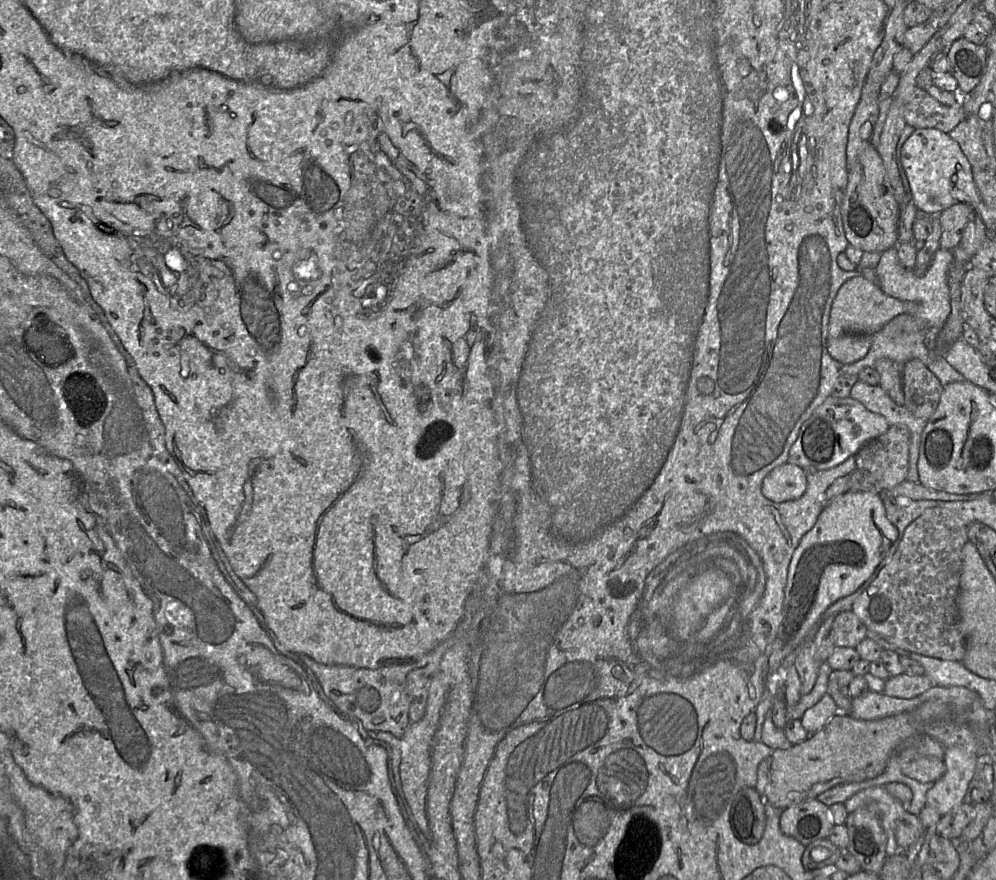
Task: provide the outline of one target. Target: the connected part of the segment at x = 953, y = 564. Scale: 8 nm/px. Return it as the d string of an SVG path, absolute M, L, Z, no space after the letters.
M939 506L928 508L906 527L901 540L892 544L874 574L862 585L863 590L852 605L853 613L867 630L910 654L961 661L966 652L966 637L961 628L957 597L961 552L968 540L968 525L959 517Z

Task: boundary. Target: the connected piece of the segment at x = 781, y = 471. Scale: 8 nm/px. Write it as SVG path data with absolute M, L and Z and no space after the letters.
M790 462L774 468L763 480L762 493L773 502L800 498L807 488L807 472Z

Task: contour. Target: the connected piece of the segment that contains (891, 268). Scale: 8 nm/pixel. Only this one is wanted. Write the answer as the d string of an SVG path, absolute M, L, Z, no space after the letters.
M891 247L881 253L880 260L875 267L877 271L877 283L887 296L901 301L917 300L920 310L919 315L922 317L920 323L928 327L930 331L939 332L951 312L948 272L953 261L952 251L939 249L928 268L922 272L915 268L905 268L902 266L897 257L895 247Z

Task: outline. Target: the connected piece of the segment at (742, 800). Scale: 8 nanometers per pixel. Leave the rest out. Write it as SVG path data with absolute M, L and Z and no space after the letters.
M744 787L737 792L730 810L730 823L739 840L746 844L758 843L767 818L767 804L756 788Z

